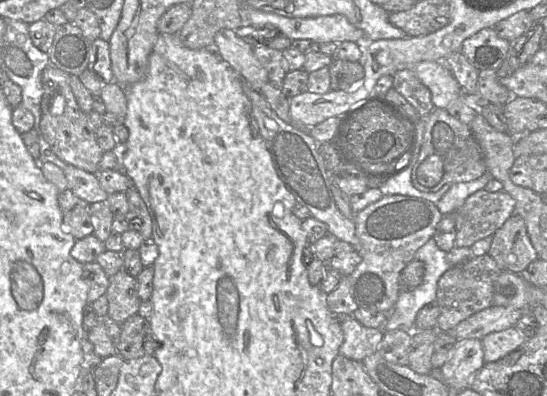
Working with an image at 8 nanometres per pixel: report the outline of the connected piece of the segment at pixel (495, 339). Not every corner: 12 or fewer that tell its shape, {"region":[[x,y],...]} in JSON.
{"region":[[516,327],[482,339],[485,363],[518,349],[526,337]]}

